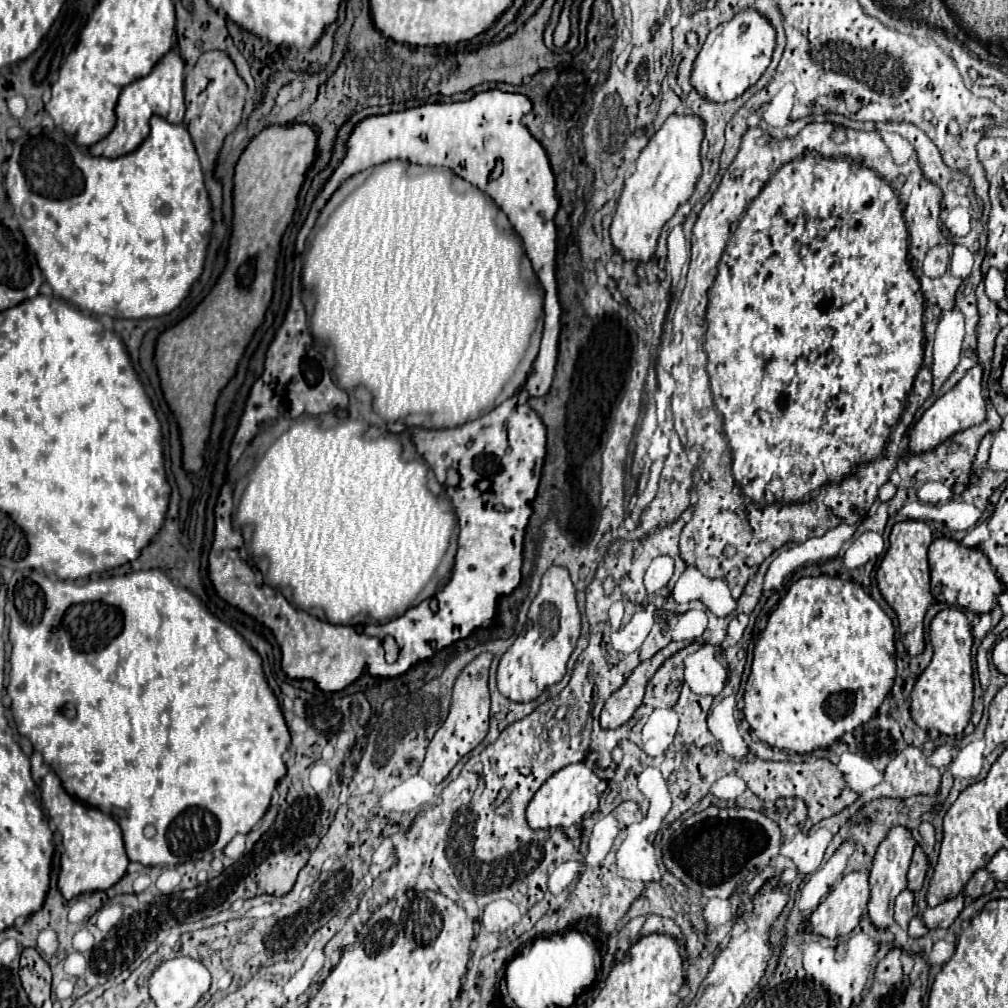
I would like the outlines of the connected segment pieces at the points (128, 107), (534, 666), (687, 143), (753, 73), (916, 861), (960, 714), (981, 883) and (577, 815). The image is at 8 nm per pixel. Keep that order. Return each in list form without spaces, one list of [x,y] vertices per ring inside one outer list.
[[[174,47],[170,53],[166,53],[166,57],[162,57],[162,61],[158,61],[158,65],[154,65],[154,69],[146,75],[140,77],[138,81],[126,85],[120,93],[120,99],[116,103],[116,125],[114,129],[100,139],[98,143],[94,143],[90,147],[90,155],[102,155],[102,157],[120,157],[126,155],[130,151],[134,151],[150,133],[150,117],[152,115],[160,115],[169,123],[178,124],[184,119],[184,97],[182,97],[182,59],[178,53],[178,47]]]
[[[552,565],[544,573],[542,583],[540,583],[540,591],[534,597],[534,601],[530,603],[528,619],[532,619],[532,627],[526,631],[526,635],[518,637],[512,643],[512,647],[500,657],[500,663],[498,663],[498,689],[500,689],[500,693],[512,701],[522,701],[522,703],[536,699],[546,687],[554,685],[556,681],[560,681],[564,677],[568,657],[574,651],[576,641],[580,637],[580,613],[576,607],[576,589],[572,585],[572,579],[570,579],[570,573],[566,567]]]
[[[672,115],[640,153],[636,171],[626,179],[610,225],[612,245],[624,261],[648,261],[656,251],[664,223],[676,213],[682,203],[690,199],[702,171],[702,139],[704,125],[696,115]]]
[[[754,9],[740,11],[728,23],[718,25],[710,31],[704,41],[690,75],[690,83],[706,101],[732,101],[740,97],[748,87],[752,87],[766,71],[774,51],[774,29],[766,17]]]
[[[918,843],[914,847],[914,855],[912,855],[912,865],[910,865],[910,871],[908,871],[908,889],[912,891],[918,891],[924,883],[924,877],[926,877],[926,869],[928,869],[928,857],[922,849],[922,845]]]
[[[956,607],[942,609],[930,623],[930,643],[934,647],[934,655],[910,693],[910,715],[914,723],[926,731],[936,729],[944,735],[960,735],[970,721],[974,689],[970,655],[972,633],[966,615]]]
[[[982,867],[982,869],[974,871],[974,877],[970,877],[970,881],[966,883],[966,889],[964,891],[968,893],[968,897],[976,899],[976,897],[992,891],[994,887],[996,887],[994,877],[990,877],[990,871],[986,867]]]
[[[584,763],[566,765],[560,771],[556,771],[550,779],[546,779],[546,783],[536,791],[536,795],[528,803],[526,821],[530,829],[568,829],[570,825],[582,823],[598,809],[598,783],[600,779],[596,777],[596,773]]]

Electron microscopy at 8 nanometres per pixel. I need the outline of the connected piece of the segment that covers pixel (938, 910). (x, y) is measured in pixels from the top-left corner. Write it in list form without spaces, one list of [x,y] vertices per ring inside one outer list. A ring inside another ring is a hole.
[[[958,893],[958,897],[944,901],[942,905],[936,907],[928,907],[922,913],[922,919],[926,923],[928,929],[936,929],[936,927],[950,927],[954,923],[954,919],[958,917],[958,913],[964,907],[964,893]]]

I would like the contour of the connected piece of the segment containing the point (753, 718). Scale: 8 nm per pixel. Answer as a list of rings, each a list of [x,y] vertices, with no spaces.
[[[828,575],[802,577],[778,601],[754,645],[752,669],[744,687],[744,719],[762,743],[806,755],[870,721],[890,693],[894,675],[894,625],[882,607],[854,581]]]

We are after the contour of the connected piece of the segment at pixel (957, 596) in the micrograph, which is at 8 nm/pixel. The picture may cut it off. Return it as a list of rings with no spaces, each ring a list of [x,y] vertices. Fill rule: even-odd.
[[[936,539],[928,547],[930,563],[930,585],[936,601],[948,605],[960,605],[972,613],[990,613],[998,605],[998,595],[1002,593],[1002,583],[990,567],[988,557],[980,549],[964,547],[954,539]]]

